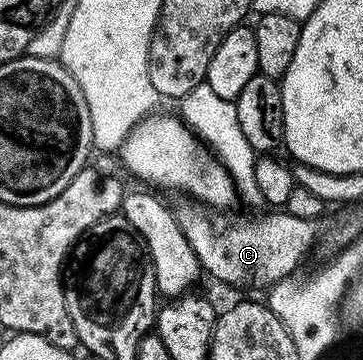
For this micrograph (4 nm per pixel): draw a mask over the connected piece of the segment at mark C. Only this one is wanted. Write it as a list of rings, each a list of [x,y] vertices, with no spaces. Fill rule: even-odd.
[[[183,199],[179,206],[174,206],[173,212],[177,219],[177,227],[181,235],[193,247],[193,251],[199,260],[200,270],[227,285],[236,285],[239,289],[257,288],[266,290],[276,281],[290,278],[295,273],[294,269],[307,257],[307,252],[314,247],[315,241],[320,240],[321,225],[313,219],[297,219],[297,215],[286,211],[267,211],[264,217],[251,217],[248,221],[222,221],[222,216],[212,215],[202,204],[191,199]]]

